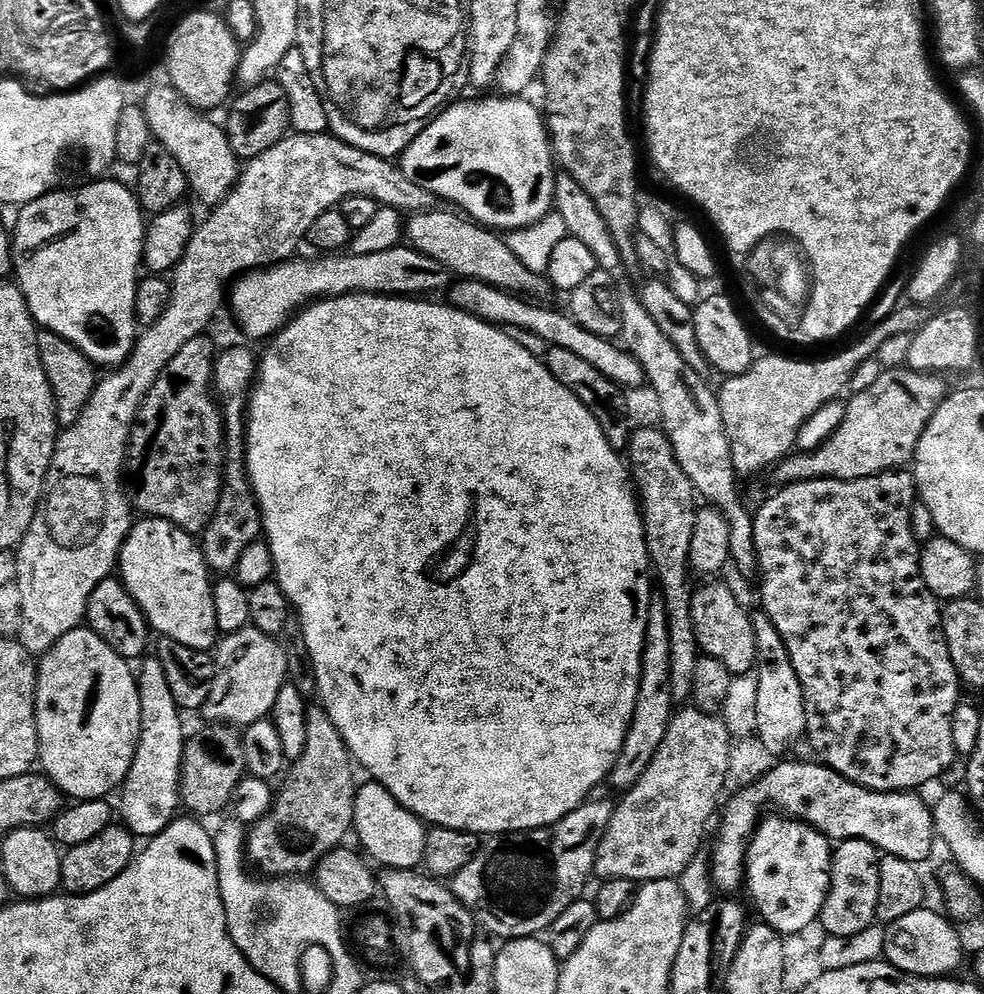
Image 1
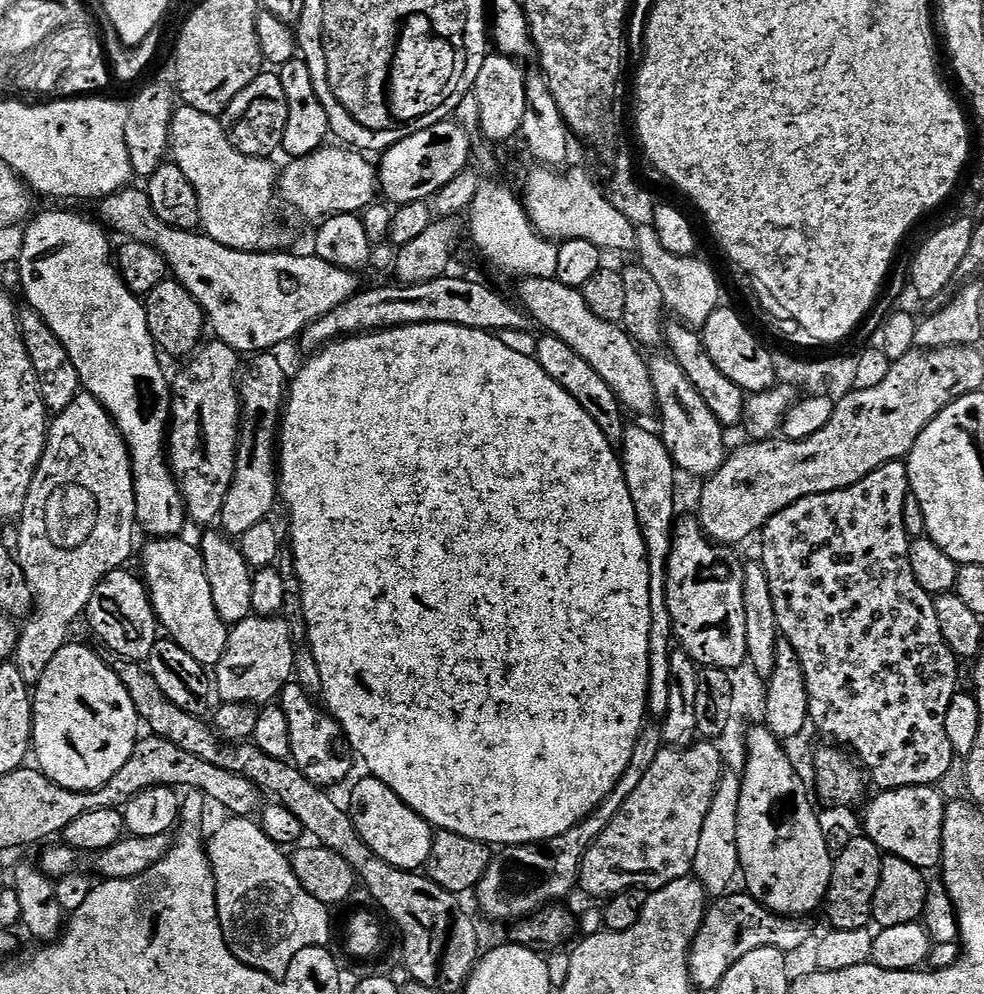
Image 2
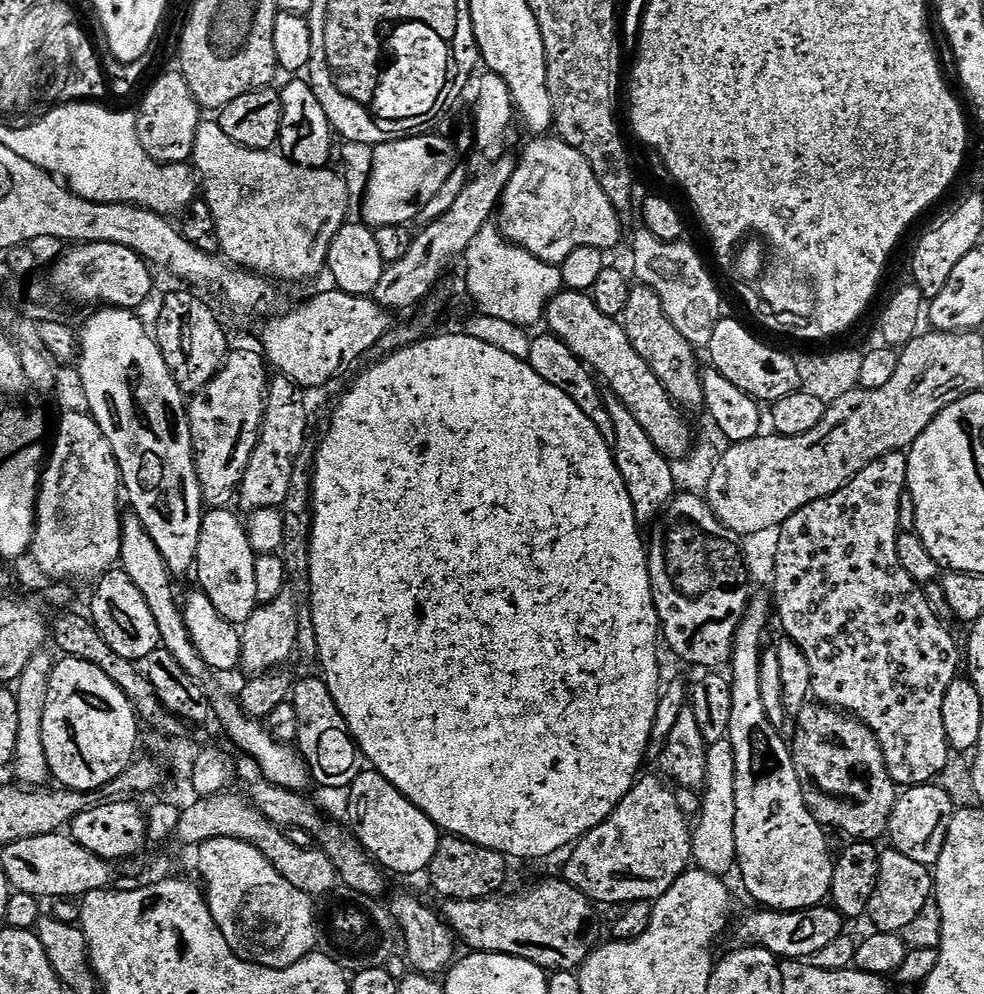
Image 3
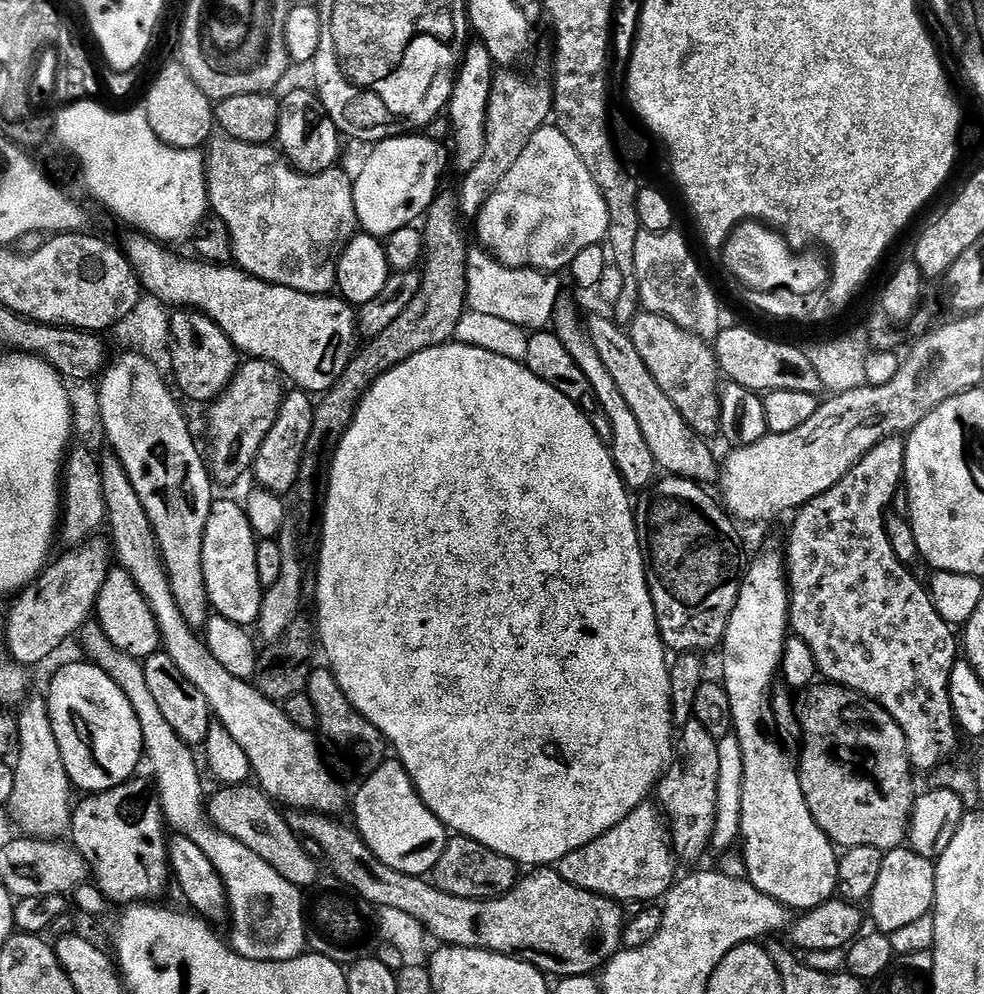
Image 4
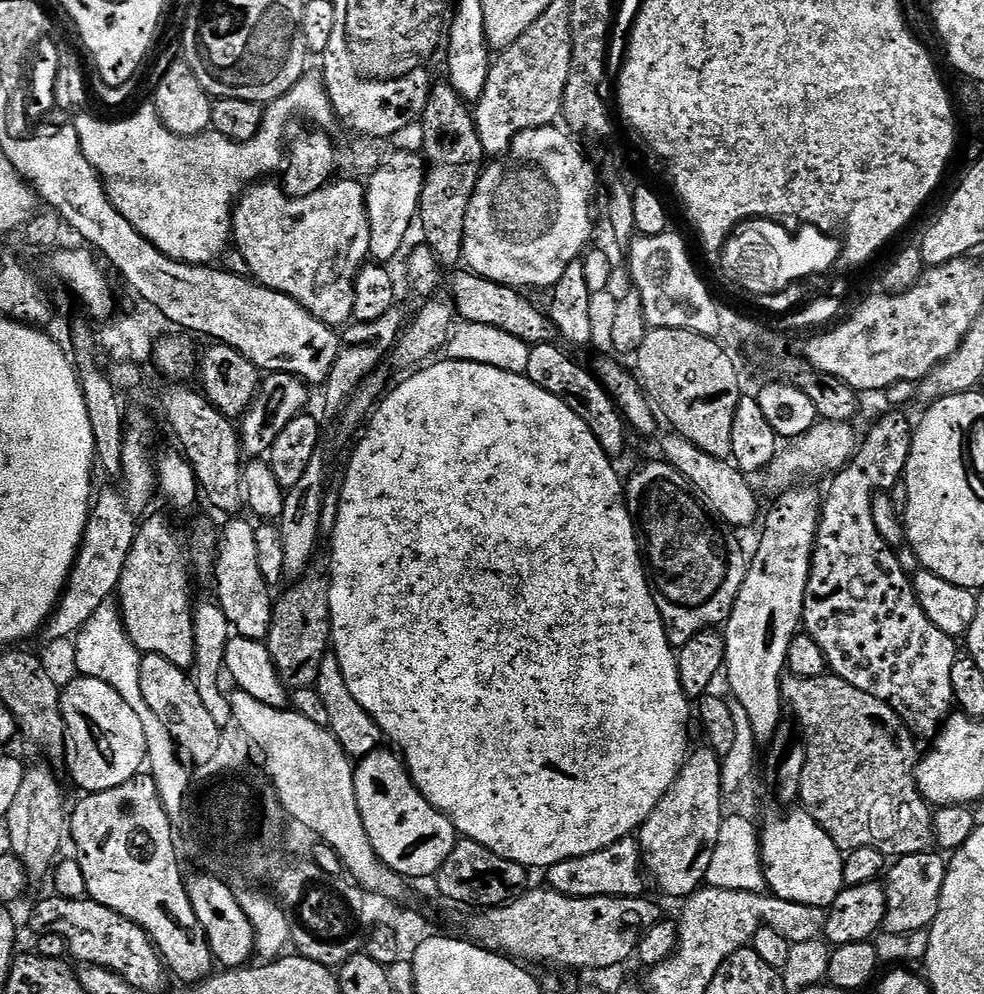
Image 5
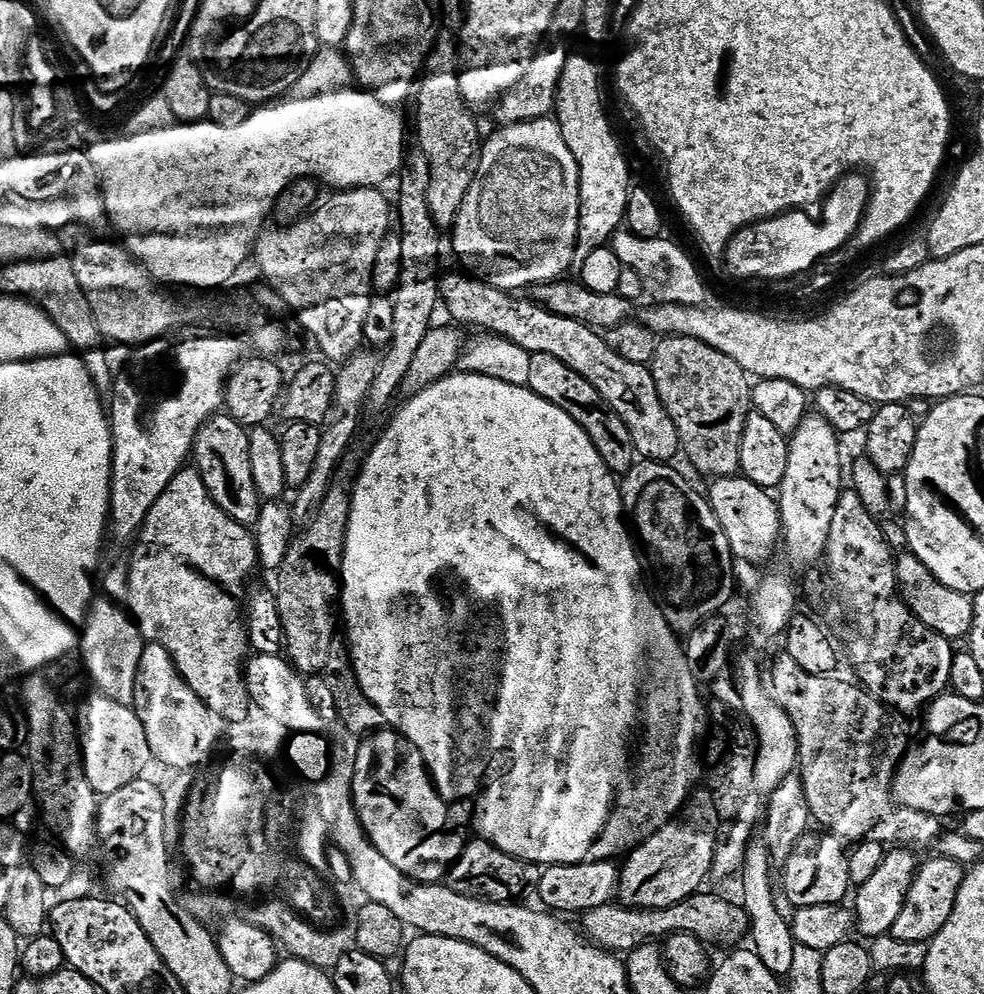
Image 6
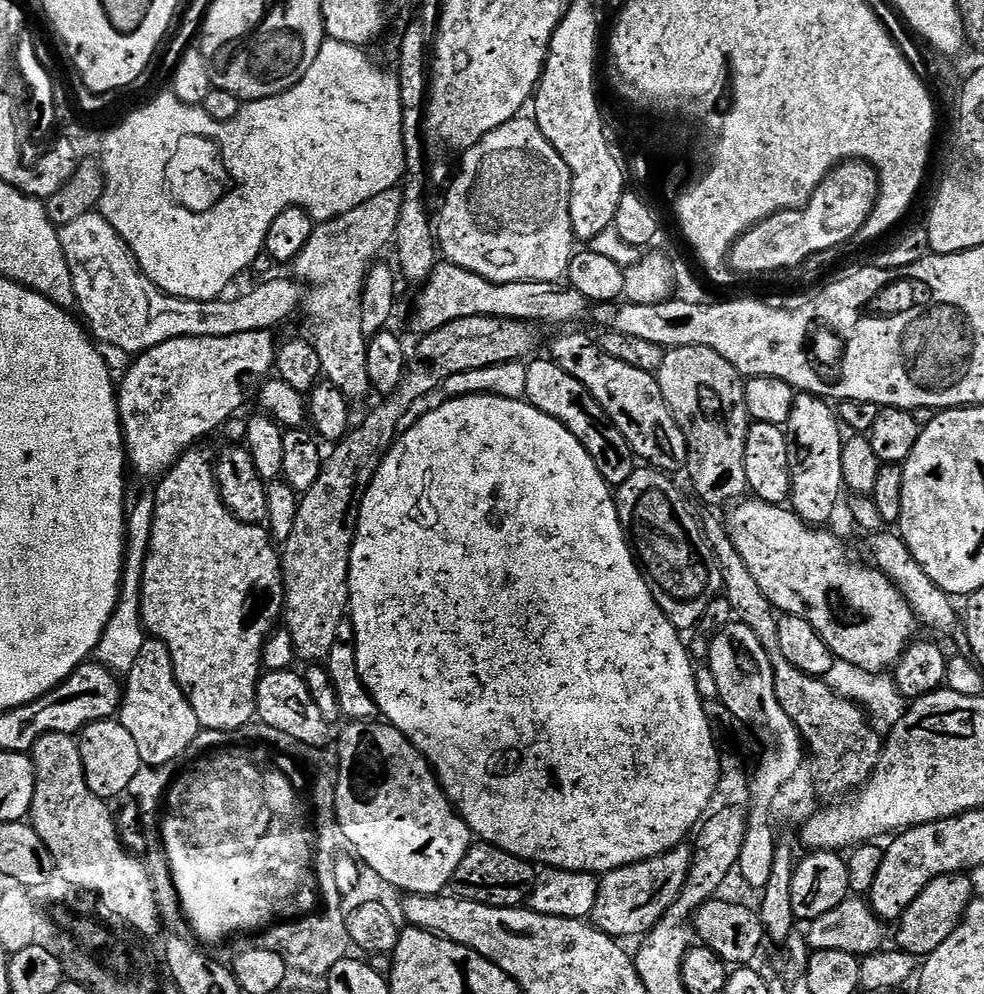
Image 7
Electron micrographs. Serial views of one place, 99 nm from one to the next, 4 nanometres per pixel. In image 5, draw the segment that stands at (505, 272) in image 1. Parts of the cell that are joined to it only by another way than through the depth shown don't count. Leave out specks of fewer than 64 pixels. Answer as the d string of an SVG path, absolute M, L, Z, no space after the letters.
M669 431L667 435L668 437L660 444L660 452L664 455L661 457L692 483L705 505L729 526L755 525L761 512L760 504L756 501L756 492L752 489L751 482L748 481L751 479L741 472L731 459L714 458L710 454L698 450L698 446L694 446L694 442L682 438L674 431Z

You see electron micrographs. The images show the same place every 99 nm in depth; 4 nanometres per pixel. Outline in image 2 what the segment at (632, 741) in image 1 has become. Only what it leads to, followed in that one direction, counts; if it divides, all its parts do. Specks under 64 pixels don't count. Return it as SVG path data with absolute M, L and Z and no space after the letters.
M632 426L624 429L624 443L622 445L622 463L624 466L624 477L626 478L626 486L630 490L630 498L634 502L634 514L638 518L638 526L642 530L642 538L646 546L646 554L648 555L648 573L650 574L650 670L648 671L648 712L656 715L656 718L662 718L666 714L666 706L670 702L670 658L674 651L674 637L672 634L672 619L670 618L670 610L668 609L668 599L666 598L666 578L668 577L668 559L670 558L670 550L672 549L672 530L676 526L678 515L674 510L674 472L677 470L676 464L669 454L667 447L664 445L661 437L654 431L647 432L644 428L632 428Z

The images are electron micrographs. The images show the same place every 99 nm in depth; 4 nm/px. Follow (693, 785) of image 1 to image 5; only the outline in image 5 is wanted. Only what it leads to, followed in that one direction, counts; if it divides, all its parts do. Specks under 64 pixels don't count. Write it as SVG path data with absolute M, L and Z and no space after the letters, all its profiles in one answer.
M635 839L619 840L606 850L586 854L582 858L570 858L547 869L547 887L563 896L594 898L595 896L640 896L643 893L646 872L642 867L640 845Z

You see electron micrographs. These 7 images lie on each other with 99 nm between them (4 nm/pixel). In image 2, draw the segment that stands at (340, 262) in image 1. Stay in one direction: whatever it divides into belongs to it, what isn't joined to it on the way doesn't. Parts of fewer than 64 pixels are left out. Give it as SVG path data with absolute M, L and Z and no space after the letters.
M129 186L116 192L113 196L104 197L103 200L99 201L98 208L100 208L100 213L98 213L99 219L103 221L113 233L121 232L121 234L124 235L124 238L148 244L150 247L157 248L158 251L161 252L165 262L168 264L169 273L171 273L175 279L179 280L180 284L184 286L200 304L201 310L206 317L207 327L209 329L212 327L211 335L217 340L226 342L226 346L230 346L234 351L241 354L255 354L257 352L279 349L279 344L284 344L287 340L294 339L295 336L297 339L309 324L312 324L315 320L322 318L326 314L330 314L338 306L342 306L350 297L361 291L362 288L362 283L360 284L359 278L356 277L359 275L357 275L353 269L339 268L330 262L326 262L322 258L318 258L314 254L308 254L308 256L295 256L294 253L288 252L289 250L277 250L275 252L243 252L242 250L234 250L233 248L222 246L218 242L214 242L214 238L205 236L199 231L187 232L186 230L176 229L172 225L167 225L166 222L159 220L158 216L151 208L150 198L147 193L140 188L136 189L135 186Z

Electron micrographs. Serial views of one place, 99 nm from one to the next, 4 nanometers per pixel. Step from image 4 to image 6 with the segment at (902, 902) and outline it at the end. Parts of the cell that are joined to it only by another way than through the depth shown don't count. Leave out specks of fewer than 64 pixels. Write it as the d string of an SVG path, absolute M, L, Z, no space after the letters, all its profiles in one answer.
M933 855L919 865L915 876L912 877L912 885L906 894L902 912L898 914L898 920L894 922L890 935L899 942L924 943L935 938L938 930L946 924L946 918L950 918L950 910L954 908L954 902L958 896L958 890L964 881L965 865L945 856Z

